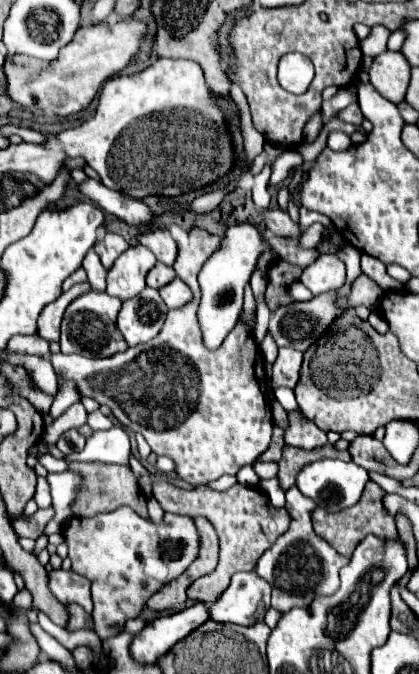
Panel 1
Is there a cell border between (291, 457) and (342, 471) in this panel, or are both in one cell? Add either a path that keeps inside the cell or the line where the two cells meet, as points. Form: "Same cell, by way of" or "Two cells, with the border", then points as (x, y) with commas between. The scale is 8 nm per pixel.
Two cells, with the border (295, 485), (295, 477), (298, 475), (298, 472), (310, 462), (321, 459), (340, 459), (344, 462), (352, 461)

